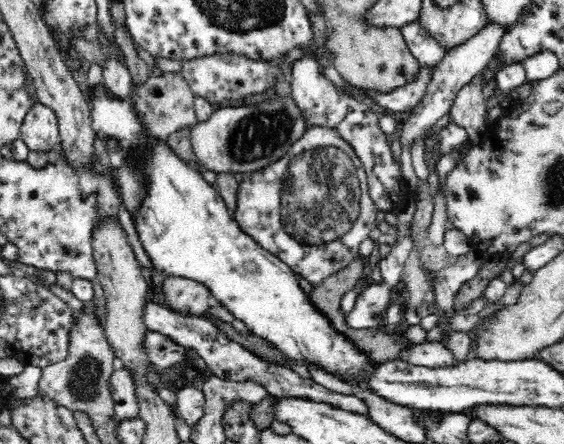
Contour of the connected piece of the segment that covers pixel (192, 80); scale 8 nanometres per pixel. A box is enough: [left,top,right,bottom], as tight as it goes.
[182,53,289,103]

